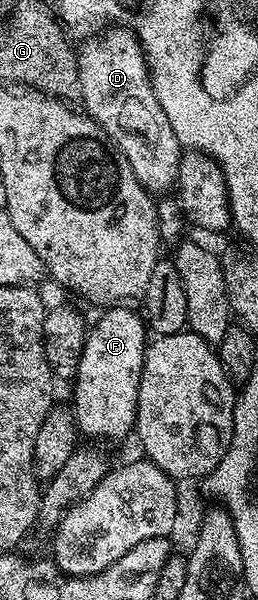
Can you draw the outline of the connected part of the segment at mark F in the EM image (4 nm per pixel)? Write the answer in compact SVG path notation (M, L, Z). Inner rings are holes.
M109 306L97 321L92 322L78 358L77 373L71 380L73 401L71 407L77 423L77 431L82 437L106 436L109 440L121 440L134 431L137 422L140 375L143 372L144 354L147 345L147 325L140 311L132 312L125 306Z

